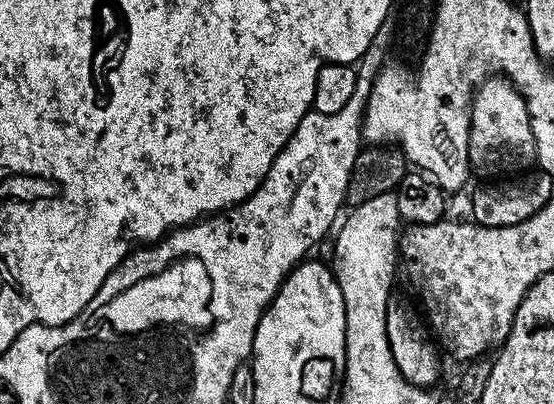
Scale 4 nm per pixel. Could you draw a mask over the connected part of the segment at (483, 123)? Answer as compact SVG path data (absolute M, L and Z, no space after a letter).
M490 76L482 87L477 87L470 104L470 149L468 166L478 174L487 174L487 179L494 180L499 176L514 176L526 172L535 165L537 148L530 127L530 113L522 93L514 87L514 83L506 76Z

